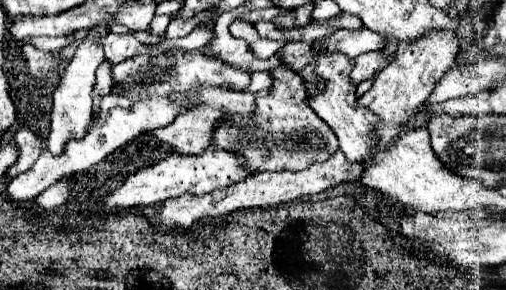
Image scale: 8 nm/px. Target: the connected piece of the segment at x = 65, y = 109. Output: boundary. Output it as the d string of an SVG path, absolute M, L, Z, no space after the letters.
M99 22L89 28L89 34L83 38L79 48L75 50L71 62L67 64L59 86L53 92L53 110L51 110L51 132L47 138L49 150L53 154L61 154L63 146L71 138L81 138L85 134L85 128L91 122L93 114L93 86L95 86L95 70L103 64L103 44L99 42L103 36L111 32L111 22Z

